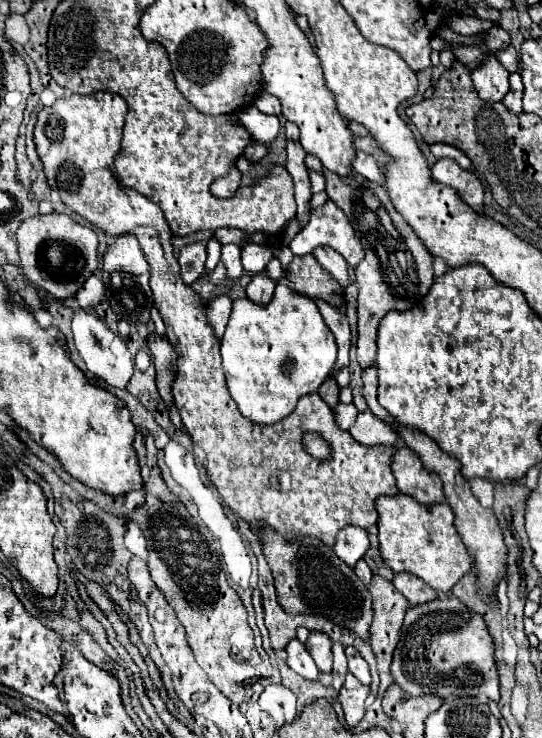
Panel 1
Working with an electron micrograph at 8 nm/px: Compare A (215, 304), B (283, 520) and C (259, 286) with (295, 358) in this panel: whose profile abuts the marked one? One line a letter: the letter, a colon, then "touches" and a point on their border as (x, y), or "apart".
A: touches (228, 320)
B: touches (236, 403)
C: touches (266, 303)

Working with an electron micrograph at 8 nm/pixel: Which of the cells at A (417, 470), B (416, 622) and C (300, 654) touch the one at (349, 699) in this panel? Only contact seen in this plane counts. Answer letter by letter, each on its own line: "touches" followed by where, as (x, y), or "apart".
A: apart
B: apart
C: apart

